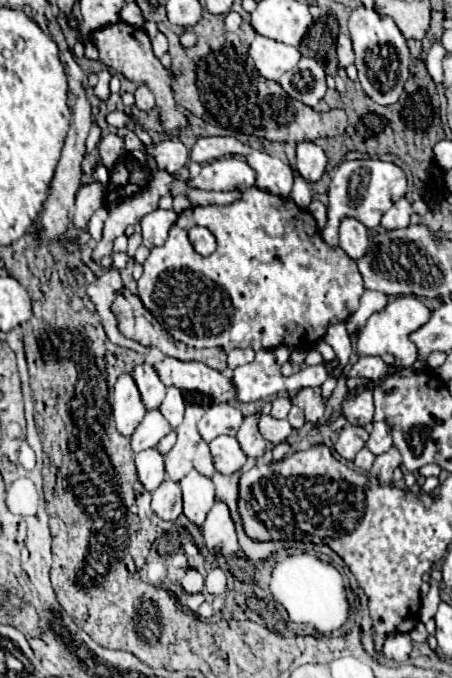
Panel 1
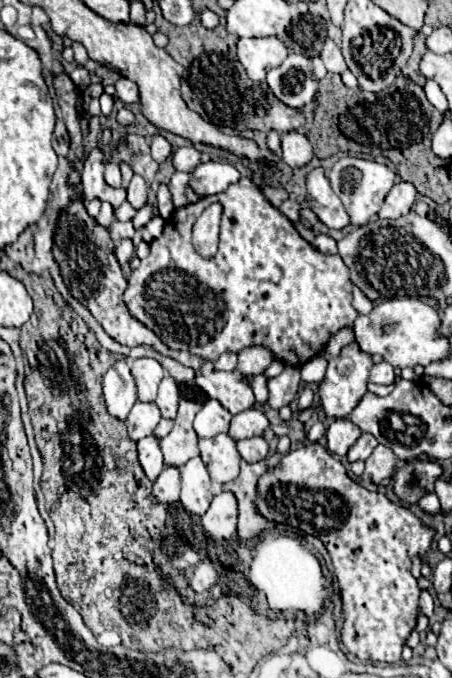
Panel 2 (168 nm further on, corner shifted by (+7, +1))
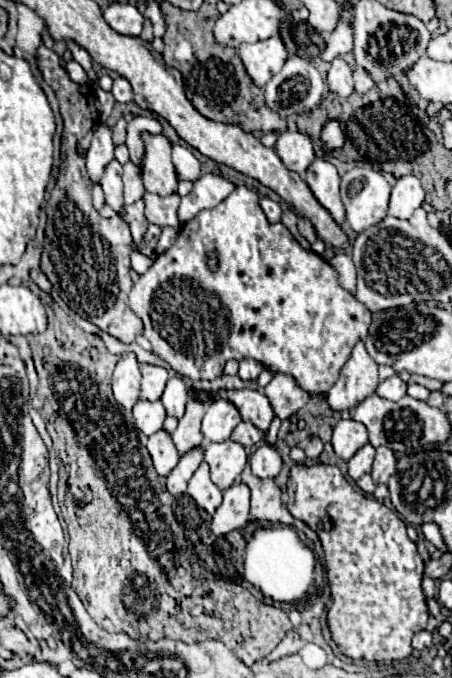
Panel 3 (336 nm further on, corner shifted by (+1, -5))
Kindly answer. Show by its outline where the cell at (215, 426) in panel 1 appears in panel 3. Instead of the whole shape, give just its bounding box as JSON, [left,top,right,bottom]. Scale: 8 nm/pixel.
[201,400,241,442]

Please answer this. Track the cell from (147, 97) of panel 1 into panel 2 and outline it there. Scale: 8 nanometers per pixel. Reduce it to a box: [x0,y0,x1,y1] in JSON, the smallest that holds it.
[115,78,139,104]

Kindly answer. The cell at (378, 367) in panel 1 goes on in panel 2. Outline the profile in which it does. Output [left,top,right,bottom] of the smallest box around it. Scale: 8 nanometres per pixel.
[371,362,395,386]

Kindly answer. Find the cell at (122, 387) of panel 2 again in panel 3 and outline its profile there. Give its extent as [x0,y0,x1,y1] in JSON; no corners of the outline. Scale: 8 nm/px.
[113,354,141,410]

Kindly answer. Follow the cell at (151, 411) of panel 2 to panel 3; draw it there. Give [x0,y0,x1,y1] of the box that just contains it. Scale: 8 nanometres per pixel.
[133,400,165,436]

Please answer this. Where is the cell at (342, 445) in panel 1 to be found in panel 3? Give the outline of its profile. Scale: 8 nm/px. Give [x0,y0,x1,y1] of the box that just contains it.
[331,420,369,460]

